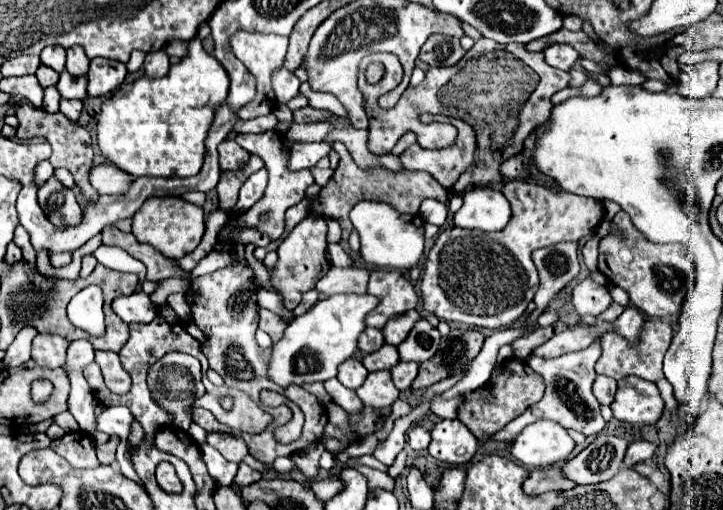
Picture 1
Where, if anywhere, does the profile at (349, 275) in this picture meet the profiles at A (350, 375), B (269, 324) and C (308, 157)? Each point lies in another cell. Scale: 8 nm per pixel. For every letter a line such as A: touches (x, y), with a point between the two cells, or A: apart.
A: apart
B: apart
C: apart

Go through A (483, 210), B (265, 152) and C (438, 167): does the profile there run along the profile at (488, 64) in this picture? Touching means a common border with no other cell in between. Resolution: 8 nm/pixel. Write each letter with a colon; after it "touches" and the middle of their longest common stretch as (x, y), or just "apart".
A: touches (482, 186)
B: apart
C: touches (455, 139)

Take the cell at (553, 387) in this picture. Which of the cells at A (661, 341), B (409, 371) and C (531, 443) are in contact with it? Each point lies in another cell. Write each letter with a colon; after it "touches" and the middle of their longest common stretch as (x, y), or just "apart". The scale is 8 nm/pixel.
A: touches (598, 358)
B: apart
C: touches (539, 420)

